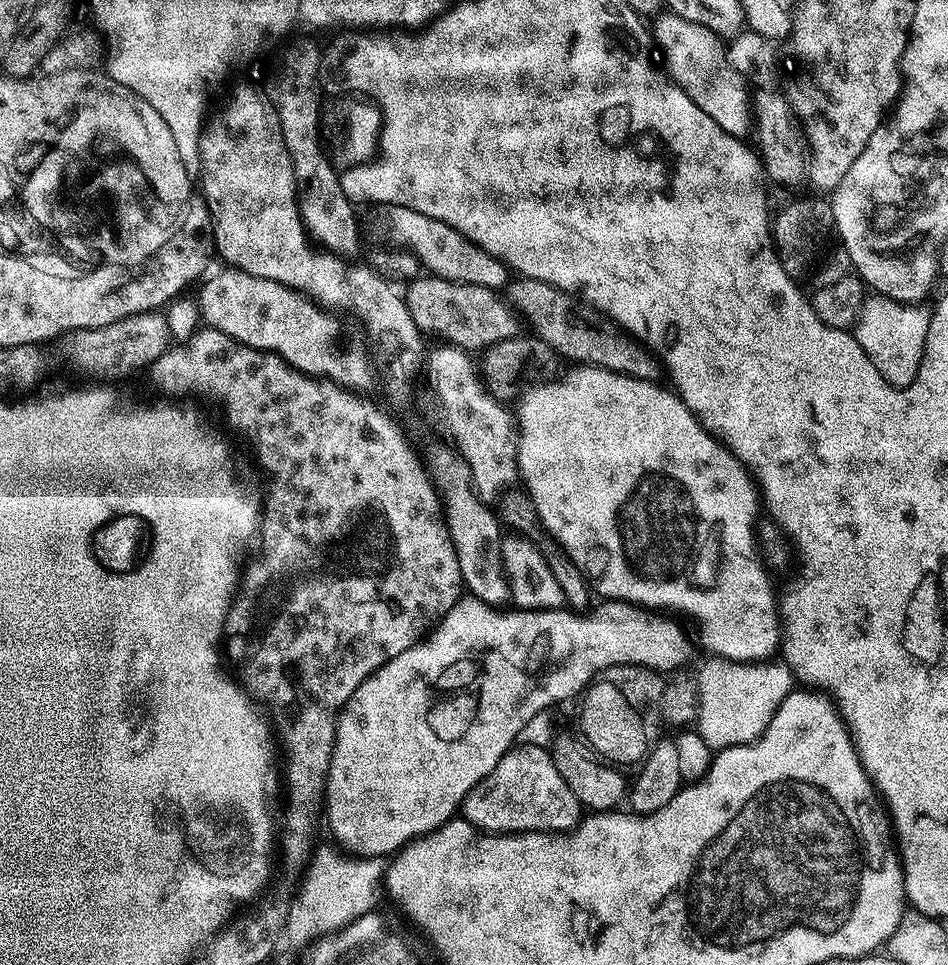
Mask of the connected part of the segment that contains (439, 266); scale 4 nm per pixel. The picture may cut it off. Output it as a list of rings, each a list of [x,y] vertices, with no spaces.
[[[378,204],[368,217],[363,217],[362,228],[373,240],[373,245],[381,248],[395,248],[405,252],[411,252],[414,258],[418,258],[421,269],[425,273],[440,276],[443,280],[449,280],[455,284],[473,284],[474,286],[486,286],[493,290],[500,290],[507,285],[510,279],[510,269],[494,254],[486,254],[470,238],[458,234],[446,222],[440,222],[438,218],[426,218],[426,214],[418,214],[418,210],[410,210],[406,206],[394,206],[393,204]]]

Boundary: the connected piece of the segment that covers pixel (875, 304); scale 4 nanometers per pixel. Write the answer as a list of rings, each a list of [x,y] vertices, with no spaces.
[[[872,294],[867,297],[854,325],[856,341],[862,346],[866,358],[894,387],[902,389],[916,381],[920,359],[924,356],[924,343],[928,333],[929,309],[916,302],[891,300],[889,296]]]

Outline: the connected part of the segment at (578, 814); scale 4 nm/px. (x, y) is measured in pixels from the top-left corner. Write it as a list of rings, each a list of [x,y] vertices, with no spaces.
[[[522,744],[509,748],[498,766],[468,792],[462,805],[463,819],[489,834],[566,832],[576,827],[582,819],[582,805],[555,768],[551,751]]]

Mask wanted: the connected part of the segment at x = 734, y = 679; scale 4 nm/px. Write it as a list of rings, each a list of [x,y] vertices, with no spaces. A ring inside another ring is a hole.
[[[708,658],[698,675],[700,707],[694,721],[698,733],[712,750],[733,748],[760,739],[778,706],[794,688],[792,669],[783,662],[741,662]]]

